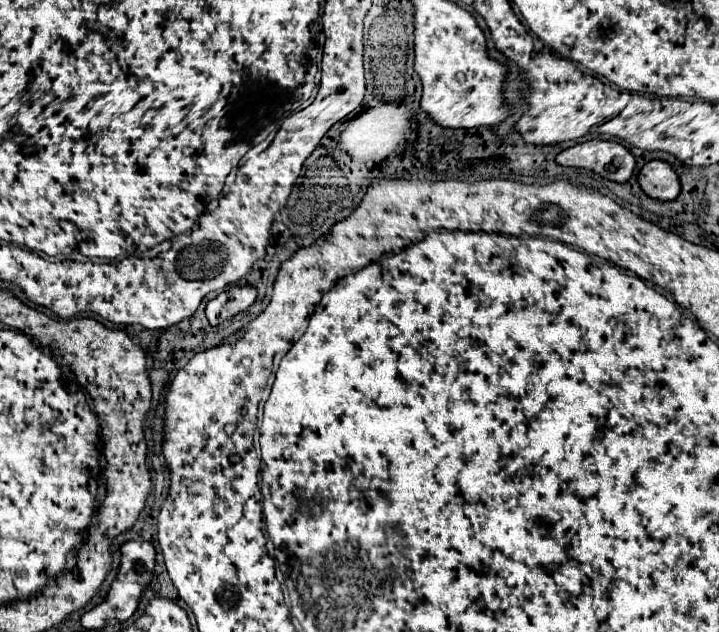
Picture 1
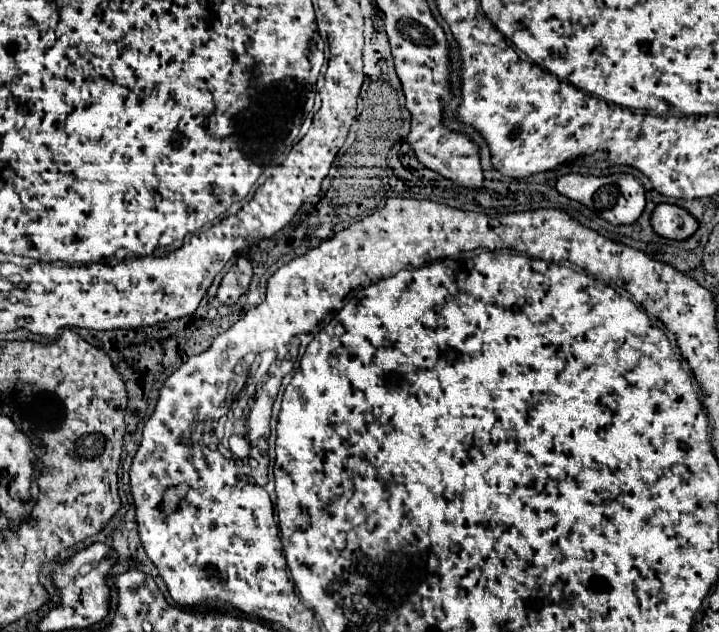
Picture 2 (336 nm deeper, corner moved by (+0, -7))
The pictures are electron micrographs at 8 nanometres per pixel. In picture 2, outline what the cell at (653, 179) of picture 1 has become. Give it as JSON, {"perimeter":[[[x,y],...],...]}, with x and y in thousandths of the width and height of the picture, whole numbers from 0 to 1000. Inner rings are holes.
{"perimeter":[[[917,323],[905,342],[911,370],[928,380],[955,380],[969,364],[969,348],[950,329],[936,323]]]}

